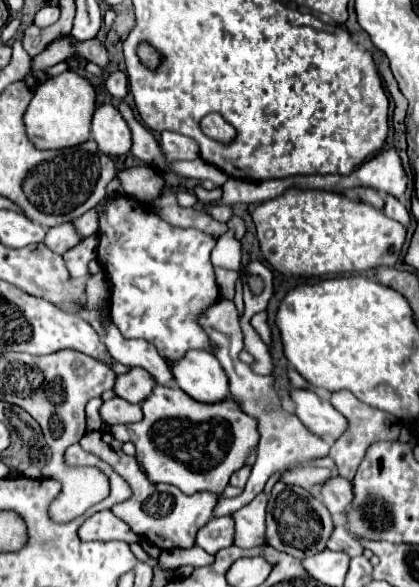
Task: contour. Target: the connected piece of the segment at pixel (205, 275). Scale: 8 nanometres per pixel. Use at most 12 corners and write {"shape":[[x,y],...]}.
{"shape":[[104,200],[98,258],[122,336],[210,350],[216,238]]}

